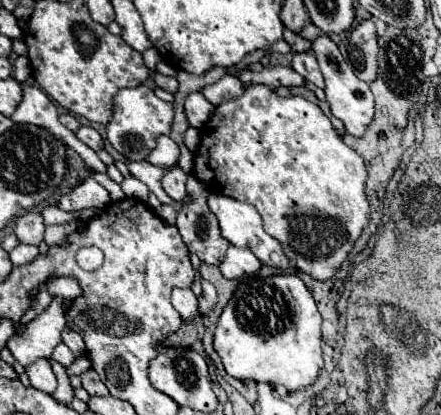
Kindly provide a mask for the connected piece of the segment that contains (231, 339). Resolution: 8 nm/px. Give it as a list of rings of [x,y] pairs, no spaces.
[[[279,274],[279,276],[249,276],[239,282],[239,288],[231,296],[229,304],[223,308],[215,328],[215,350],[219,352],[225,372],[239,380],[255,380],[267,382],[271,386],[285,386],[289,392],[303,390],[315,384],[321,368],[321,314],[315,306],[315,300],[301,278],[295,274]]]

